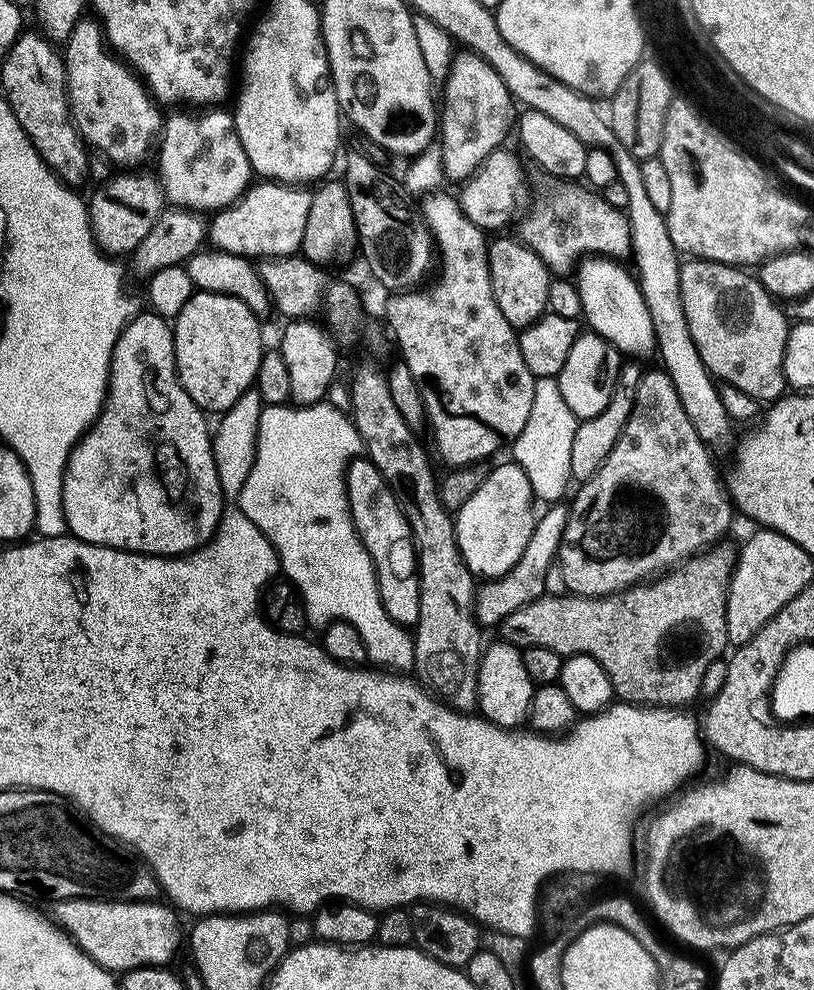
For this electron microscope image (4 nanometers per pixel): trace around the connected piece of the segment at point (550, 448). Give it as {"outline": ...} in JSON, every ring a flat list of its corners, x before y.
{"outline":[[537,376,534,392,534,403,530,410,530,417,527,418,522,434,516,436,516,439,512,442,511,448,513,447,512,452,514,454,512,458,527,477,530,478,533,495,539,501,540,499,544,500,543,503,553,504,564,498,563,494,570,482,570,476,573,477,574,474,572,467,573,440,579,421,576,419,573,411,567,406,565,399,562,398,555,376]]}

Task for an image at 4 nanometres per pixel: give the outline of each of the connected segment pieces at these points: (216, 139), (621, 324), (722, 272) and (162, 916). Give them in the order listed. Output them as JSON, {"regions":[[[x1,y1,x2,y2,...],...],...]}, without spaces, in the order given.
{"regions":[[[220,106,207,110,176,110,169,120,167,117,163,121,162,139,158,144,158,179,169,205,212,214,231,206,253,183,252,163,246,158,246,150,242,150,236,133,236,117,224,110]],[[594,256,580,261,574,272,574,283,582,298,582,316,587,327,596,335,608,340,615,346,617,352,628,358,640,358,636,356,653,355,656,352,656,335,654,334,654,322,650,318,650,310,646,310,646,302,640,293,637,277,631,271,624,269,623,263,603,256]],[[685,259,680,265,682,310,686,314,694,346,698,346,702,362,717,381,732,384,755,400,775,402,786,392,784,355,790,320,785,309,784,312,780,309,783,307,762,287,759,279,744,272,747,271,731,264,720,264,716,260]],[[83,898,62,900,55,905,54,920,90,959,98,962,98,966,107,968,113,974,123,974,132,972,136,968,171,965,170,962,175,958,180,944,182,948,180,920,175,916,177,913,167,903,164,903,165,905,160,903,156,900,86,900]]]}

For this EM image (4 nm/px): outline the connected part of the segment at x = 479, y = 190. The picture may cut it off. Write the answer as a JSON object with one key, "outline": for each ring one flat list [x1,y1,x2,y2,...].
{"outline":[[497,150,477,166,471,177,459,185,458,199,460,208,479,228,504,230,508,223,515,221,529,207,528,180,524,177,524,168,520,165,521,157,512,152]]}

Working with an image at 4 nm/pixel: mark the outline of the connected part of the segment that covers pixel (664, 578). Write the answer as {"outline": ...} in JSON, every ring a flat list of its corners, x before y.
{"outline":[[728,543,713,544,700,555,657,575,651,582,634,584,614,596,542,595,522,606,522,610,514,610,514,614,499,624,499,639,515,644,521,650,530,646,546,646,546,650,558,650,563,657,578,654,593,656,602,670,606,670,613,693,623,703,657,708,688,706,696,695,701,695,708,667,721,659,725,655,724,648,729,647,726,598,728,582,736,568,738,548,735,543]]}

